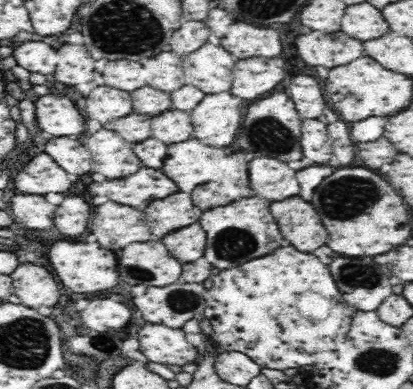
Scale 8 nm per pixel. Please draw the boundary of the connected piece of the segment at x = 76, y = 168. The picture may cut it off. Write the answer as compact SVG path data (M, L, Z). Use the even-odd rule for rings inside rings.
M53 137L45 144L45 153L49 153L67 173L83 175L89 173L89 151L69 137Z

